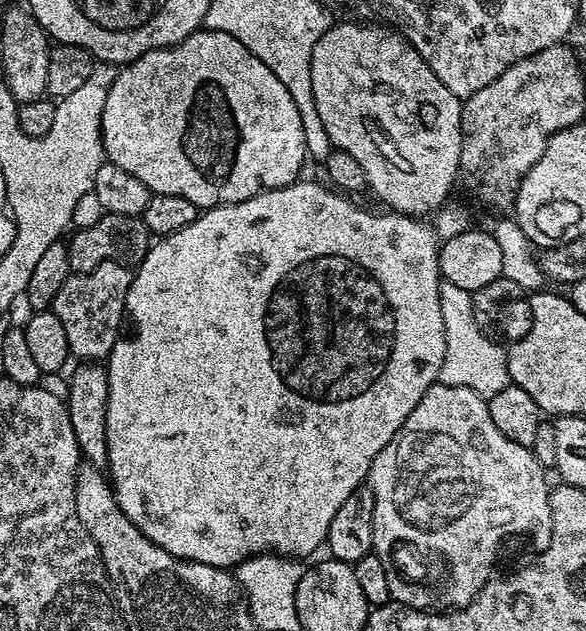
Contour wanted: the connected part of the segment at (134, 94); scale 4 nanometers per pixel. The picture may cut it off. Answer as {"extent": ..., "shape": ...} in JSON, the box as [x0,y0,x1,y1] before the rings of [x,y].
{"extent":[101,28,308,211],"shape":[[[200,28],[191,33],[184,41],[176,45],[166,45],[163,49],[150,49],[145,55],[120,68],[115,74],[113,87],[109,87],[109,95],[105,99],[105,107],[101,115],[101,135],[103,136],[103,151],[106,160],[112,165],[121,167],[121,171],[129,171],[136,179],[141,179],[152,194],[181,195],[181,199],[189,199],[201,211],[216,209],[219,205],[241,203],[264,189],[280,189],[300,180],[303,161],[308,160],[305,147],[305,130],[301,127],[301,114],[293,104],[293,95],[285,91],[285,83],[249,51],[249,47],[237,43],[233,35],[225,35],[225,31],[213,31]]]}

